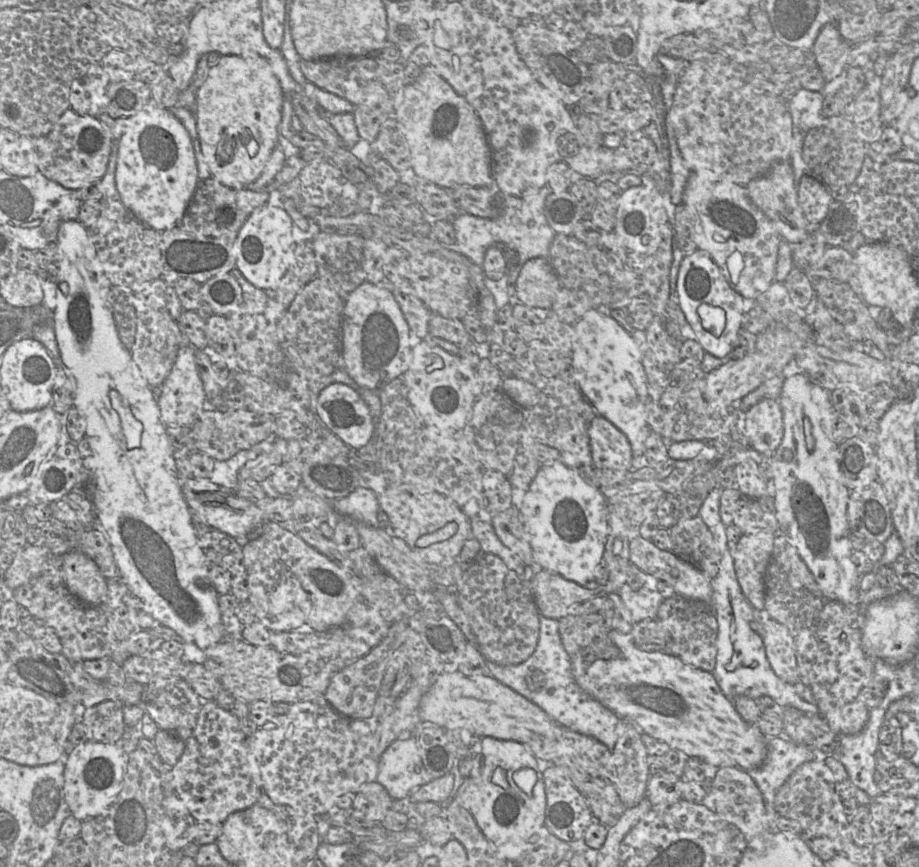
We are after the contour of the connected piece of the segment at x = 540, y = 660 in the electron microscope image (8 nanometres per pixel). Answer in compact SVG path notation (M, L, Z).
M540 614L539 621L539 639L533 654L517 665L500 665L486 661L487 673L536 704L558 724L571 731L593 737L612 751L619 738L618 729L620 736L625 732L625 720L582 690L576 683L571 669L571 658L560 639L558 620Z

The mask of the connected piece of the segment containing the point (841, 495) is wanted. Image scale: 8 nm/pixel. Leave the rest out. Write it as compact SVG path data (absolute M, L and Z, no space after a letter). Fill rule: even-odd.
M803 373L793 374L791 376L787 376L784 378L783 386L781 390L780 397L778 399L780 407L783 413L783 425L784 425L784 434L782 437L782 441L779 447L773 453L773 463L772 463L772 478L771 480L767 480L769 484L769 494L772 497L774 507L777 514L777 523L781 526L781 535L785 536L788 542L793 545L802 560L805 562L810 572L812 573L820 591L823 594L825 600L834 600L840 601L847 605L858 605L858 596L859 596L859 582L861 576L856 571L854 562L853 562L853 545L850 540L851 530L847 521L847 503L850 491L846 486L844 481L844 475L840 470L839 465L839 454L838 454L838 446L837 443L832 439L833 434L833 405L830 398L830 392L821 386L811 382L807 376ZM809 420L811 423L811 434L815 439L815 448L812 451L809 451L806 447L805 441L805 421ZM784 449L791 449L793 452L793 459L791 461L784 461L782 459L782 452Z

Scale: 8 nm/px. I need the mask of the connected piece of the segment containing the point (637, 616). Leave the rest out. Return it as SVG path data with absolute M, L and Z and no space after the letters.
M627 583L618 593L622 603L630 612L631 620L628 623L631 625L644 619L654 619L660 604L667 594L659 591L652 591L646 587L633 591Z

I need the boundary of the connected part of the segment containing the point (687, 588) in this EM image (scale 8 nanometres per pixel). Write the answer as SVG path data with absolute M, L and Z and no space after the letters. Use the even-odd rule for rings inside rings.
M639 535L633 536L629 541L629 561L647 575L652 575L666 584L670 593L702 602L711 601L712 587L703 572L671 551L662 551L651 540Z

